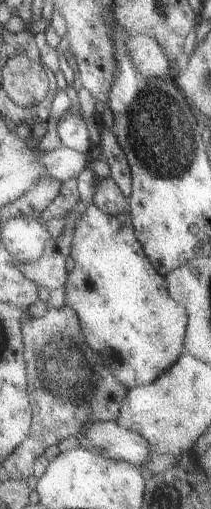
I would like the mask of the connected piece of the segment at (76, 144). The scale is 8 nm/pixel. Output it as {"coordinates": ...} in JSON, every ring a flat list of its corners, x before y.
{"coordinates":[[61,115,55,123,55,131,61,146,83,153,91,153,91,142,85,123,77,115]]}

